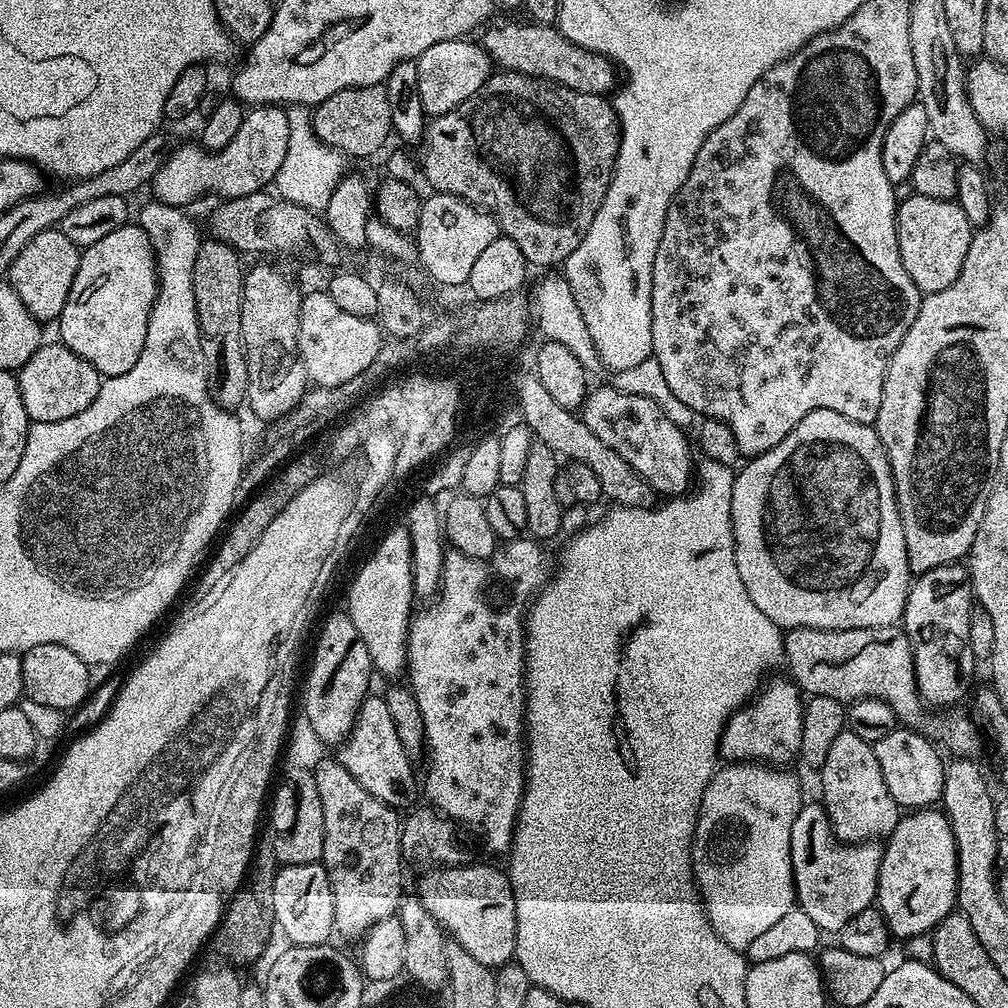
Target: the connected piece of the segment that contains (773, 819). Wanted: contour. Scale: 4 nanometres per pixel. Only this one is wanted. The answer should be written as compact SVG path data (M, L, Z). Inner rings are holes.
M728 762L717 767L712 773L710 782L702 794L700 812L696 816L696 835L692 837L692 872L696 876L696 886L700 894L700 899L704 906L704 913L714 926L714 930L727 942L729 946L737 950L746 950L758 934L763 934L782 914L791 912L796 904L796 887L792 881L792 859L790 858L790 830L794 830L794 818L798 818L802 807L800 800L800 784L788 772L783 772L783 767L768 766L763 768L760 762Z

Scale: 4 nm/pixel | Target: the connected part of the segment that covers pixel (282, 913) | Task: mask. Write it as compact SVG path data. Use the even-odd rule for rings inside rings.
M323 863L278 867L273 884L275 927L284 931L292 946L327 944L334 936L334 894Z

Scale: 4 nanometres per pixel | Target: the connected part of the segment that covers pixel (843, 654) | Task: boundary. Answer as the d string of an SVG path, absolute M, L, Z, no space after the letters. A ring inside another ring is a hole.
M900 626L877 628L851 628L841 632L827 632L821 628L790 628L783 633L783 663L788 663L787 675L801 693L808 696L829 696L841 702L854 700L881 700L890 706L901 725L913 730L921 727L926 705L916 689L916 671L912 657L912 644Z

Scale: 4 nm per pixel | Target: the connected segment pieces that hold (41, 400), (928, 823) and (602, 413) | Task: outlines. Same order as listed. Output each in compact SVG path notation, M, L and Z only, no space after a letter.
M63 342L55 343L41 343L36 353L18 369L22 406L26 406L26 414L32 424L62 422L62 418L74 418L74 414L82 414L82 410L86 410L86 406L90 406L90 402L94 402L102 383L100 371L94 366L90 366L90 362L86 362L86 358L74 354L74 350L67 348Z
M929 806L909 811L901 815L896 828L886 837L880 853L878 886L876 887L875 907L879 908L888 923L888 931L893 937L923 936L931 933L937 924L957 907L956 879L958 878L958 860L956 858L956 839L948 817L943 811Z
M615 386L593 387L584 399L582 418L586 426L590 426L614 454L624 458L661 497L675 498L693 487L693 445L690 440L688 445L685 429L666 418L658 402L650 402L650 398L638 394L626 394Z

